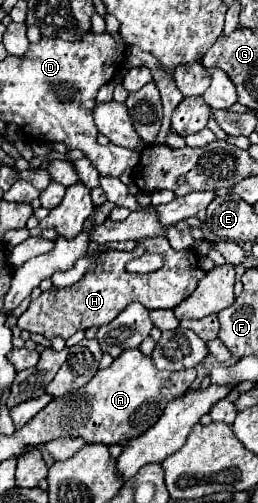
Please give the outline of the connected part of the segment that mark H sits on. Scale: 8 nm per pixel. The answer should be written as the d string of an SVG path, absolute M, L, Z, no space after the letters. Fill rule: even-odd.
M151 236L145 240L139 240L139 248L131 252L107 252L97 268L89 270L79 282L67 288L51 288L43 292L37 300L31 302L25 314L19 316L17 326L21 330L29 330L31 334L41 334L47 340L53 340L55 336L61 336L67 340L77 330L87 330L91 326L103 326L109 324L113 318L119 316L119 312L131 304L141 302L147 310L157 308L175 308L181 304L193 290L197 288L199 278L203 278L205 272L197 266L197 256L193 250L173 250L169 240L165 236ZM159 242L165 242L165 248L161 248ZM145 252L155 252L165 256L165 266L151 274L129 274L125 270L125 264L137 256L143 256Z

